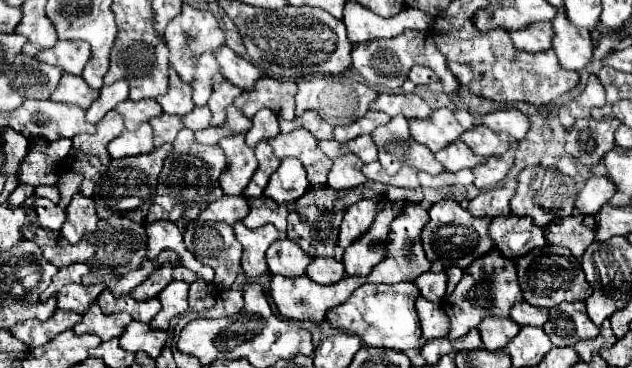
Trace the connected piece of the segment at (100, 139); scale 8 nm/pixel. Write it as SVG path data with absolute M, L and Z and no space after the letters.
M109 111L97 125L97 131L93 135L77 135L73 139L73 147L69 151L69 155L61 161L61 167L59 167L59 181L57 181L57 189L59 189L59 195L61 195L61 207L67 207L67 203L71 201L71 197L75 193L81 193L81 195L87 195L91 197L93 191L95 191L95 183L101 179L101 175L107 171L109 167L109 151L107 151L107 145L111 143L111 139L115 139L117 133L123 133L123 117L117 113L117 111Z

